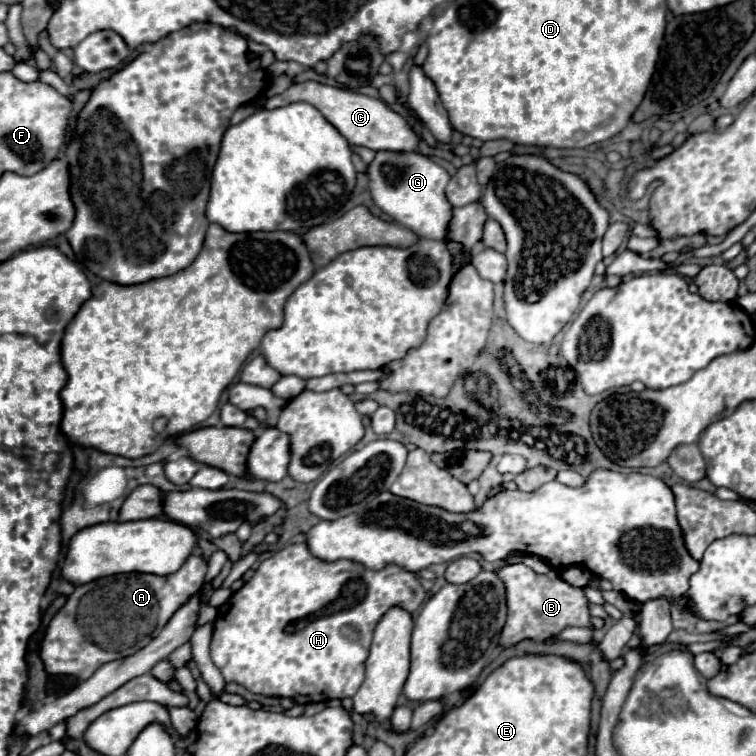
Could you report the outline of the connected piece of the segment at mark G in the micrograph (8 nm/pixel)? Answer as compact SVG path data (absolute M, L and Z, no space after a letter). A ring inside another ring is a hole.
M379 151L373 163L369 165L367 175L373 201L385 215L389 215L395 223L411 229L419 237L437 239L445 243L445 231L449 231L453 207L445 197L449 173L441 165L437 165L435 161L417 151L409 153Z

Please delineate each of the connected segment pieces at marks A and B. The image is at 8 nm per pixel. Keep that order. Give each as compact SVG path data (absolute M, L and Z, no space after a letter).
M189 555L181 569L167 577L127 573L77 585L45 629L39 647L45 671L49 675L73 675L85 681L103 663L137 653L167 625L171 615L201 589L205 573L205 559L201 555Z
M513 563L501 567L497 575L505 583L507 591L507 623L499 641L503 647L513 647L523 639L541 643L557 637L565 627L593 627L585 587L573 587L565 583L559 571L551 569L549 573L539 575L523 563Z

